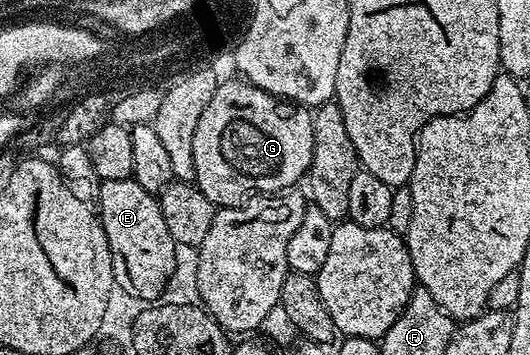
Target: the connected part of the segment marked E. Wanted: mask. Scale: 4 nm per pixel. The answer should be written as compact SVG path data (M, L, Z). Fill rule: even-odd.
M134 177L104 179L99 184L97 214L109 241L115 283L135 297L148 301L158 300L158 295L166 289L175 271L177 252L173 237L169 237L165 217L161 217L158 198L141 189Z

